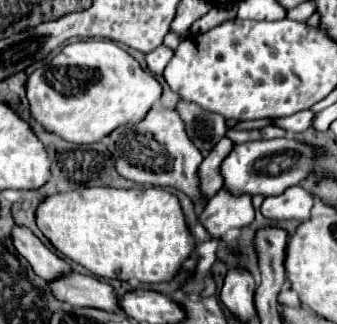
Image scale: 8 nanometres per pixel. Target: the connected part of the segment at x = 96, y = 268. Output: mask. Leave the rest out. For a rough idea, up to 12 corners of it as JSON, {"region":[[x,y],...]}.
{"region":[[77,188],[37,206],[61,254],[167,282],[195,248],[177,196]]}

